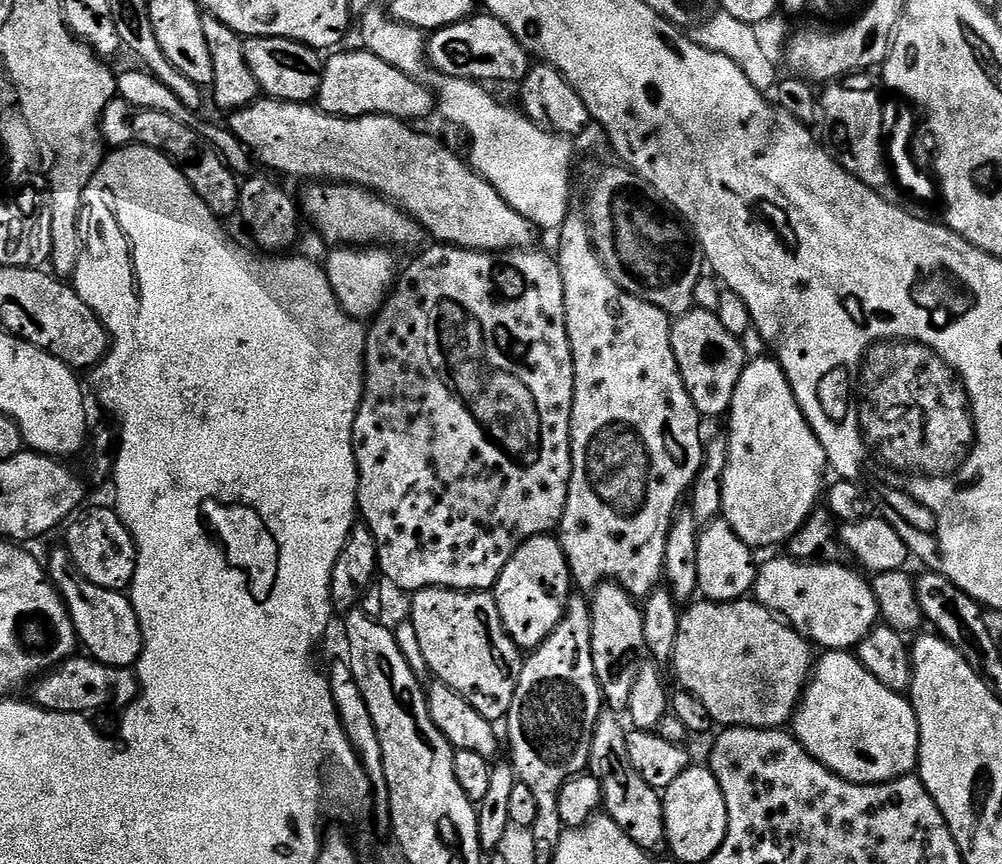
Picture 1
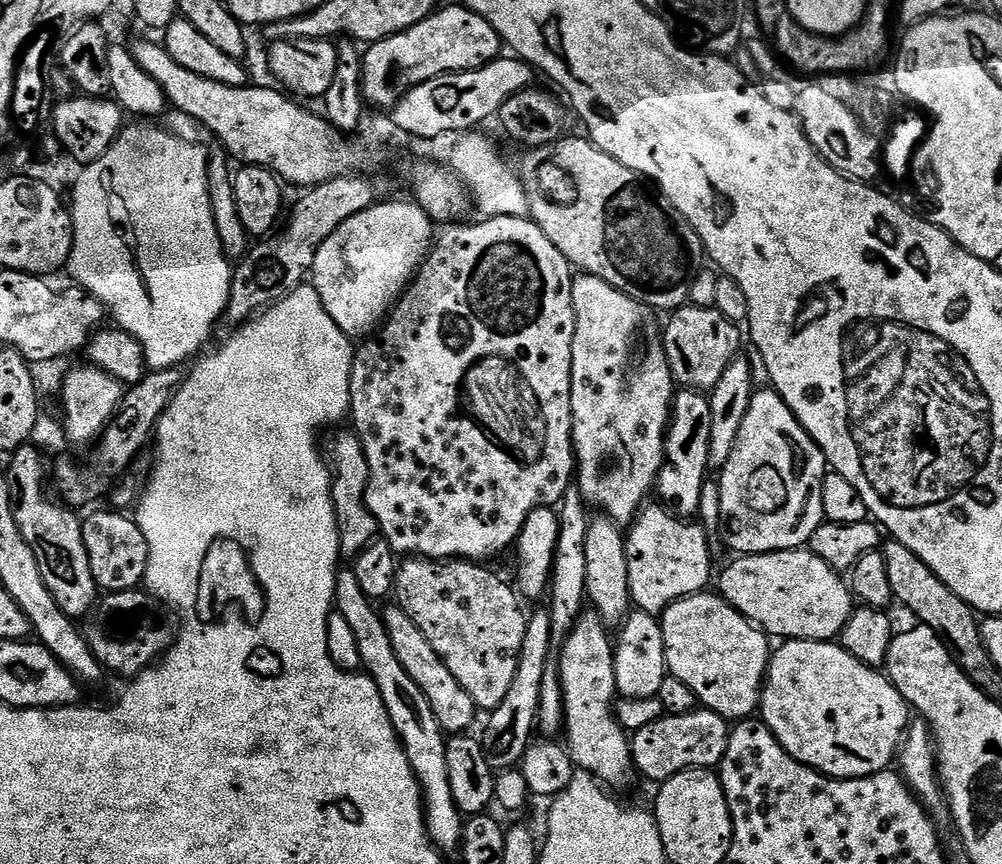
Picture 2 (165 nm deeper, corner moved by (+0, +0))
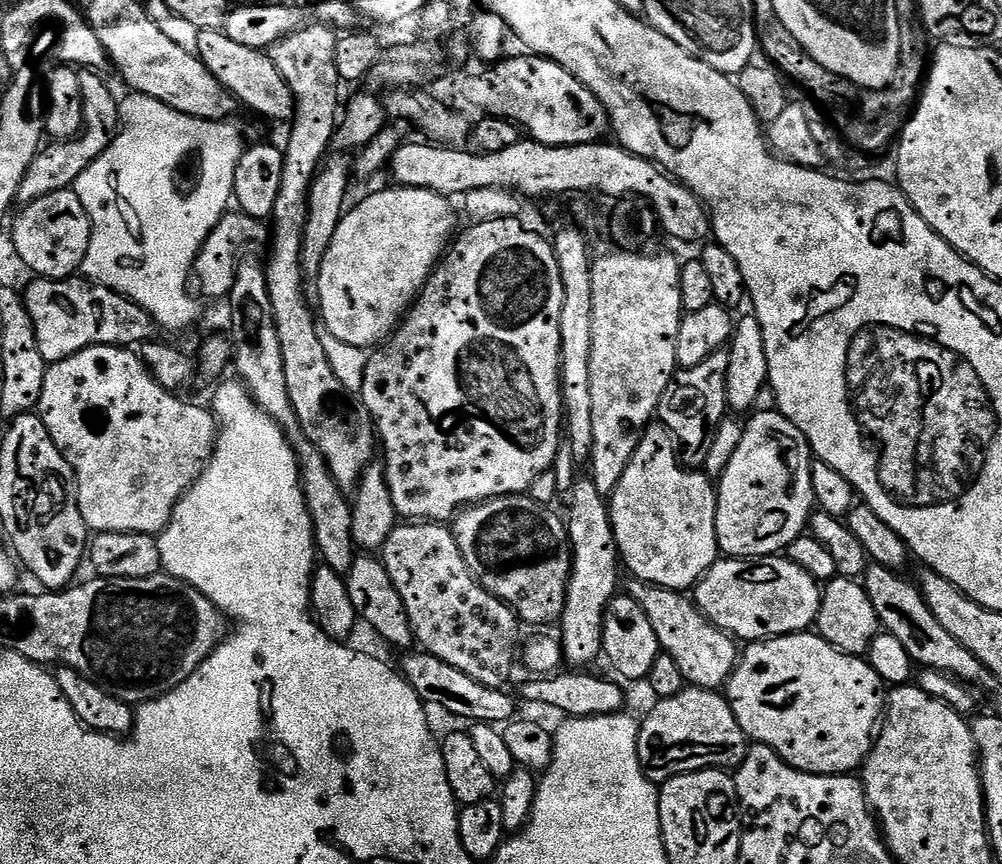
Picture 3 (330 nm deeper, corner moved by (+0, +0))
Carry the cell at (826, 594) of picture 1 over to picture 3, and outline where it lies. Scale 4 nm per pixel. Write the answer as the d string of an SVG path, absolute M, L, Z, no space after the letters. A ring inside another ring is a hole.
M783 555L755 558L720 558L694 589L694 603L712 623L740 642L770 640L774 636L794 636L815 625L820 612L821 585L802 566Z

